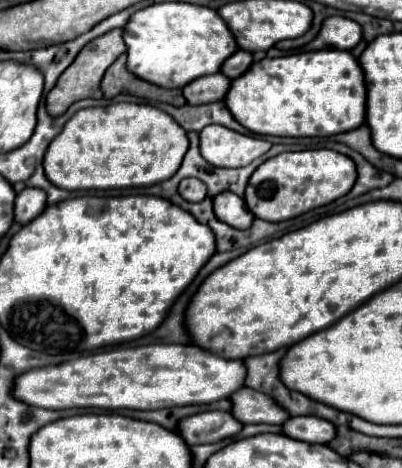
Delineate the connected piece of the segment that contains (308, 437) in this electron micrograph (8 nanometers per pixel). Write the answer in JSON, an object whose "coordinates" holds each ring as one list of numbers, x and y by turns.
{"coordinates":[[293,417,283,425,283,433,305,443,329,443,337,435,335,425,319,417]]}

